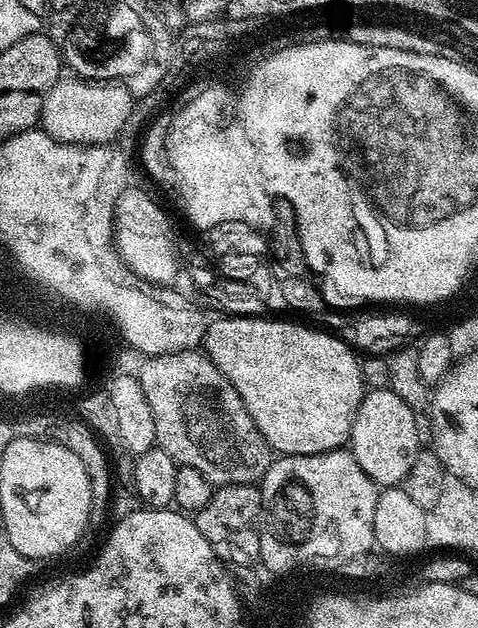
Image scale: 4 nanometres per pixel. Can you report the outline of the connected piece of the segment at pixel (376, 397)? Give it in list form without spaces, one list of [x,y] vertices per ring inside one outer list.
[[[372,388],[363,395],[350,427],[348,450],[360,462],[360,470],[368,474],[379,486],[398,486],[403,483],[416,456],[418,445],[418,420],[415,409],[408,407],[393,390]]]

